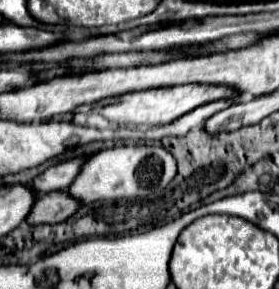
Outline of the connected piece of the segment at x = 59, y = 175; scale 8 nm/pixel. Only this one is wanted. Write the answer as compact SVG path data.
M78 156L78 158L64 160L64 162L50 166L46 172L36 176L36 180L32 184L34 190L38 194L46 194L52 190L68 190L70 184L76 180L76 174L78 174L78 170L82 170L82 164L86 160L88 160L88 156Z

